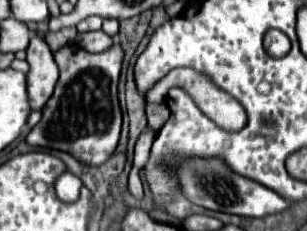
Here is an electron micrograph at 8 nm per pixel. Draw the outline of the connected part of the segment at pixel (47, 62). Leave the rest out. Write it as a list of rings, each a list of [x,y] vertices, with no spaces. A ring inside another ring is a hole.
[[[33,34],[27,48],[27,62],[31,66],[27,74],[29,82],[29,102],[33,110],[41,110],[53,94],[53,88],[59,78],[57,64],[53,60],[53,52],[49,50],[45,38]]]

